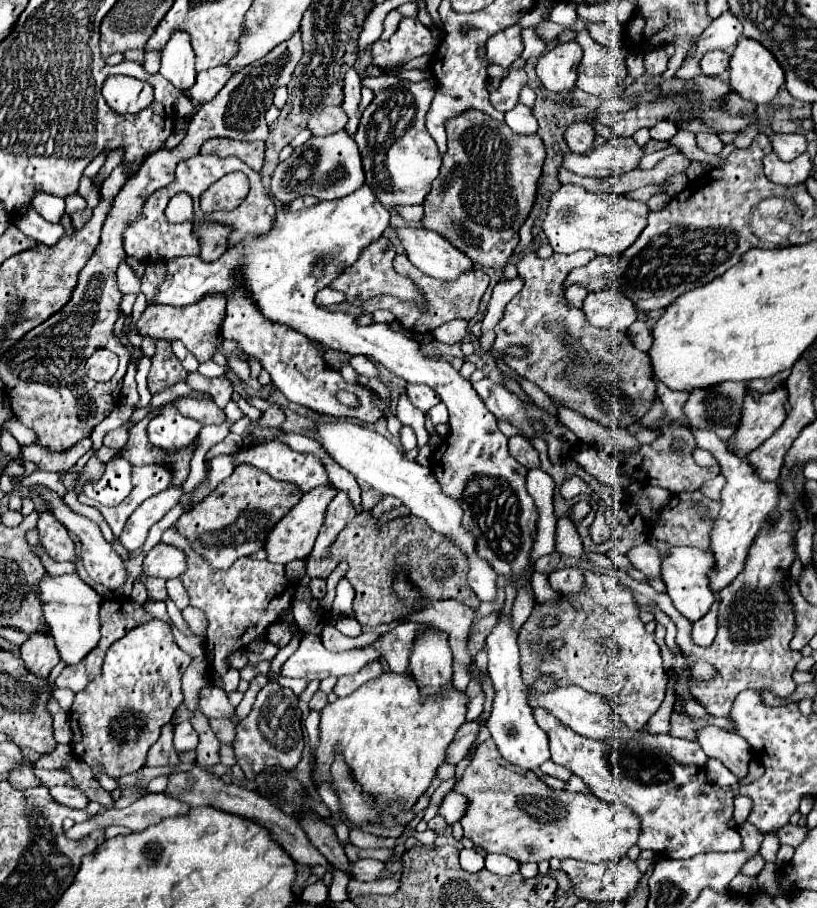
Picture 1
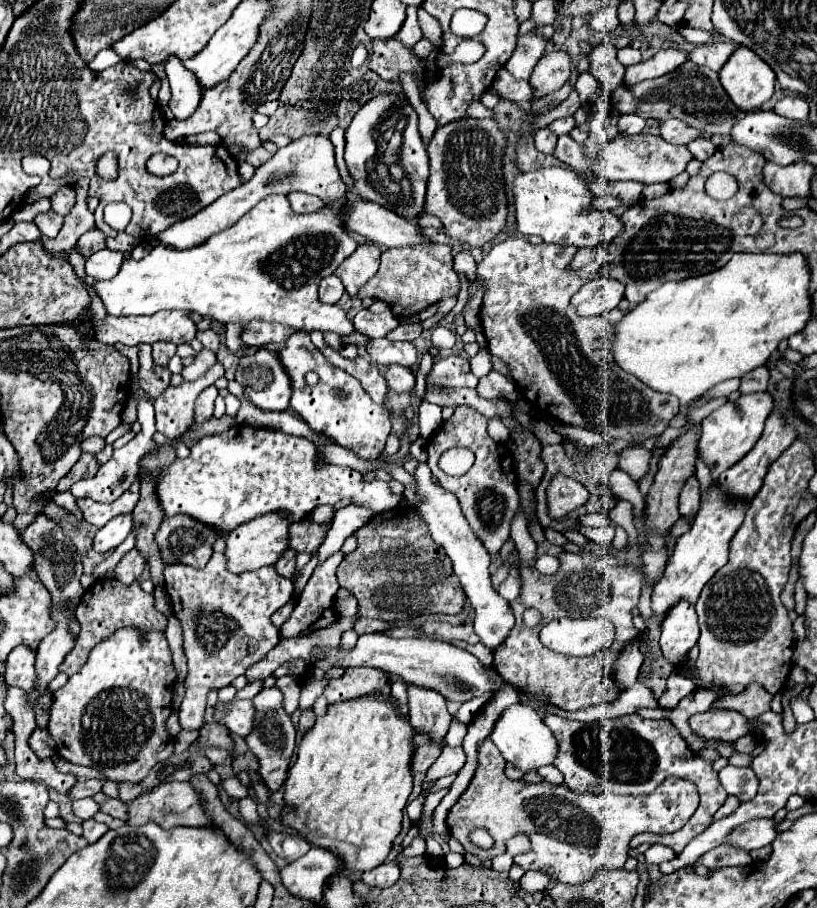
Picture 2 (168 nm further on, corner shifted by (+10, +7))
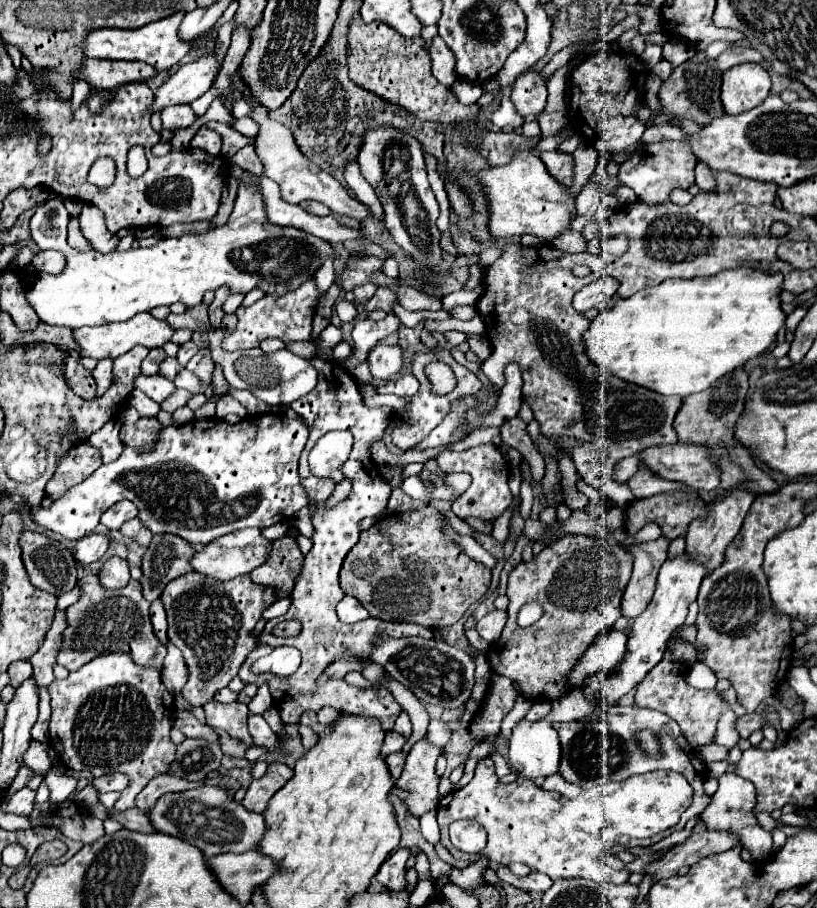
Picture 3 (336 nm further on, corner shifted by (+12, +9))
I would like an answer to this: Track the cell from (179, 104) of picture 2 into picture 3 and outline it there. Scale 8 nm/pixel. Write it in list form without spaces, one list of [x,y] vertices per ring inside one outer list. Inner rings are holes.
[[[175,105],[161,111],[161,121],[163,121],[163,129],[177,131],[189,127],[195,121],[195,115],[189,105]]]

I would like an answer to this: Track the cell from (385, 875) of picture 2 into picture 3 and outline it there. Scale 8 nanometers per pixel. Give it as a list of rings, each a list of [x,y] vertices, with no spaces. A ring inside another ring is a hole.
[[[397,849],[379,869],[375,879],[383,883],[389,891],[403,891],[405,889],[405,863],[411,857],[409,849]]]

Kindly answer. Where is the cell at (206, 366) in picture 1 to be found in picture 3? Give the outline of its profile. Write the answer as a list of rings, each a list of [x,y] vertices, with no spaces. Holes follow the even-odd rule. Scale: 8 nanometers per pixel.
[[[189,341],[179,347],[176,356],[177,360],[183,367],[185,367],[191,357],[193,357],[198,351],[199,348],[192,341]]]

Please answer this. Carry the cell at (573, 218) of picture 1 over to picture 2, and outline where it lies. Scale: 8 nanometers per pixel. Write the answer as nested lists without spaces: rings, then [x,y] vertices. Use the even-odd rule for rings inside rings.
[[[549,167],[531,173],[521,173],[515,179],[515,217],[517,231],[523,235],[539,235],[545,243],[597,247],[623,233],[621,217],[593,207],[595,195],[587,183],[569,169]]]

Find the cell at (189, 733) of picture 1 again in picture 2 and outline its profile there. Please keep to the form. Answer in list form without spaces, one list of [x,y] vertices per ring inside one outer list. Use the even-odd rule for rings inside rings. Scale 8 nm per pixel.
[[[213,553],[205,569],[165,565],[165,589],[173,601],[173,613],[183,625],[183,647],[189,661],[185,685],[191,697],[183,699],[179,723],[185,731],[197,731],[205,721],[209,689],[229,685],[279,643],[279,629],[271,625],[271,615],[291,599],[293,583],[275,573],[275,565],[235,575],[227,569],[225,555]]]

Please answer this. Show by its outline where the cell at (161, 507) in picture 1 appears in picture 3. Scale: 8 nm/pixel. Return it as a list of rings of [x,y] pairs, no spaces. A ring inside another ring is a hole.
[[[91,533],[75,543],[73,557],[77,563],[83,563],[83,565],[95,563],[105,555],[107,547],[109,547],[109,537],[105,533]]]

